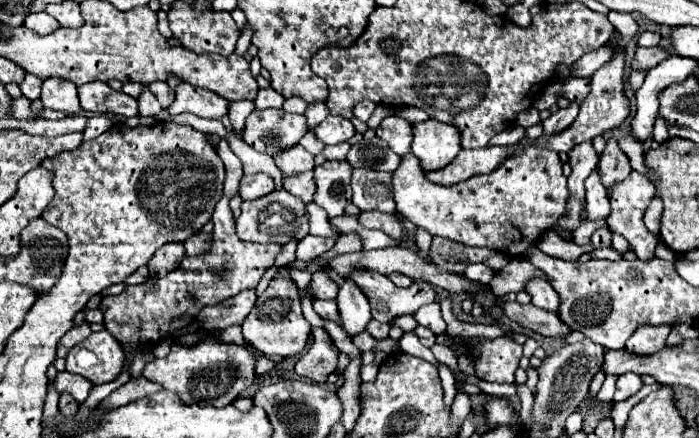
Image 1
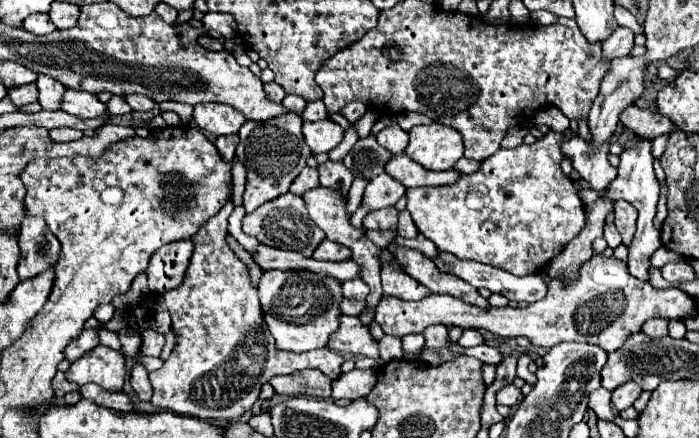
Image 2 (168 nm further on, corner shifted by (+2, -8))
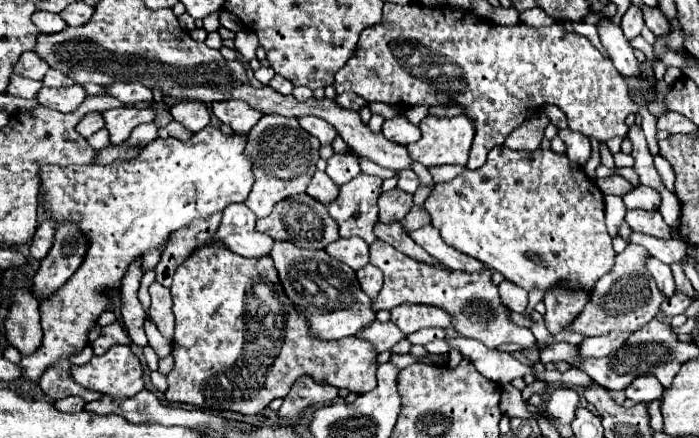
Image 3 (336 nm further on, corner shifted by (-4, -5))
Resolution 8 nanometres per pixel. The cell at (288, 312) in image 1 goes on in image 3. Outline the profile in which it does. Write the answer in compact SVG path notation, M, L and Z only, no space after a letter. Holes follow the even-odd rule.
M275 241L271 259L275 261L285 293L293 299L299 313L309 319L315 337L323 341L353 337L375 321L375 311L371 309L373 299L363 293L355 271L329 257L325 249L303 249L291 241Z

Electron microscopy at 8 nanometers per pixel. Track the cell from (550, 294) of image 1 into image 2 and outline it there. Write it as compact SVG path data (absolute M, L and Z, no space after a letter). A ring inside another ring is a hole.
M441 252L441 258L435 262L441 270L451 272L475 288L489 288L491 292L499 292L515 302L537 302L545 298L547 284L541 274L531 276L513 276L501 268L491 268L487 264L459 260L451 254Z

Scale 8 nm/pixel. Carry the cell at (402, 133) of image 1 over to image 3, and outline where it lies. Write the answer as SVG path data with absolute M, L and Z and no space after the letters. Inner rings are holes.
M397 115L393 119L385 119L383 123L383 135L399 145L409 145L421 139L421 131L417 125L413 125L407 117Z

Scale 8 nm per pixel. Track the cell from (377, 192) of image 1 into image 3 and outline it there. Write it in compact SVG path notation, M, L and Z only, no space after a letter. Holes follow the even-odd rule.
M405 169L405 171L399 173L399 185L397 187L403 189L403 191L407 191L407 193L415 193L417 187L419 187L419 177L413 171Z

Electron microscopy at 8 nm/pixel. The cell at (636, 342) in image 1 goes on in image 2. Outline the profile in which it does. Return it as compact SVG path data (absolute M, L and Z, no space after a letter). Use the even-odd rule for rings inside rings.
M655 318L655 320L647 320L645 324L643 324L643 328L641 328L641 332L645 334L645 336L649 336L649 338L663 338L663 336L667 336L667 320L659 320L659 318Z

